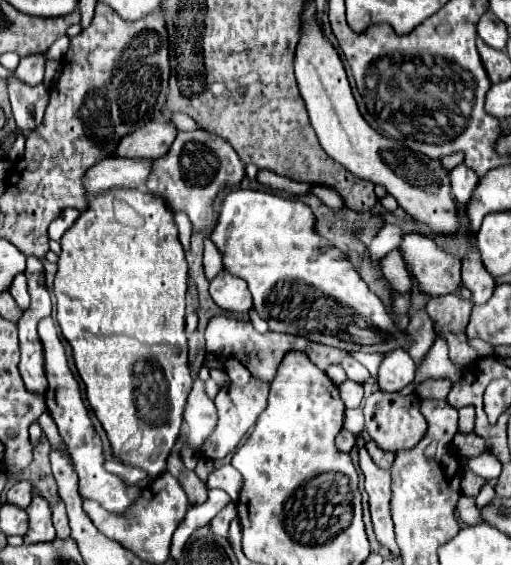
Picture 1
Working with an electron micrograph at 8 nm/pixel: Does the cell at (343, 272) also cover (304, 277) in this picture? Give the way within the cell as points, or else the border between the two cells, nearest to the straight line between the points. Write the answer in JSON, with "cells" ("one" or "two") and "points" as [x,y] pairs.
{"cells":"one","points":[[324,275]]}

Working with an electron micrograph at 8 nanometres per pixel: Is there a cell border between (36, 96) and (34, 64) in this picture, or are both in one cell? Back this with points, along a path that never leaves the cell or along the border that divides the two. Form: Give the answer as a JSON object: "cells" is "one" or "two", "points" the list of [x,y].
{"cells":"two","points":[[13,74],[18,79],[18,82],[24,83],[25,85],[36,87],[42,84]]}

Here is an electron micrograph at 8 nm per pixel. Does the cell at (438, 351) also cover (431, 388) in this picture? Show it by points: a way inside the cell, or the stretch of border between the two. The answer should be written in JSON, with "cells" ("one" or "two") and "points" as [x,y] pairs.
{"cells":"two","points":[[414,392],[414,390],[417,388],[417,385],[419,383],[422,383],[422,380],[428,378],[445,378],[450,380],[452,384]]}

